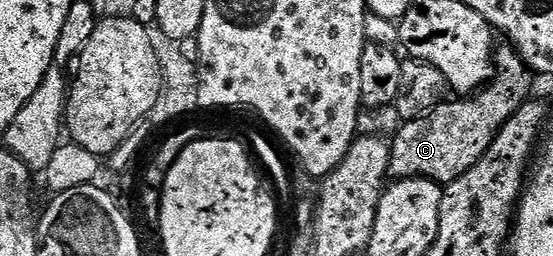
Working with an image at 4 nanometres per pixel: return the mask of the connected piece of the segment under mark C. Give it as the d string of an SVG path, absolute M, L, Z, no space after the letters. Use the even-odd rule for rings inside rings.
M504 42L501 48L499 45L494 56L495 75L483 90L467 98L449 99L439 104L435 112L416 120L403 121L390 140L390 172L393 177L423 176L443 186L454 182L454 178L462 178L462 174L477 164L482 154L486 154L500 127L529 99L528 91L534 79L524 57L511 43Z

